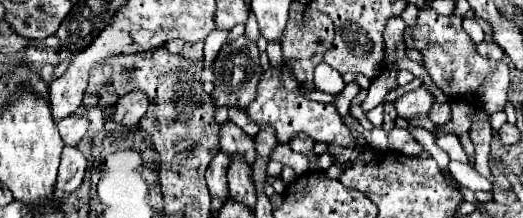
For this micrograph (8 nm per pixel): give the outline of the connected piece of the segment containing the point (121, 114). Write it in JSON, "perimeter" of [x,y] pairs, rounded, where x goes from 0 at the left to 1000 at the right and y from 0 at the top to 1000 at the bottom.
{"perimeter":[[[252,413],[249,431],[233,440],[222,468],[222,523],[218,550],[237,569],[237,578],[260,578],[268,560],[268,541],[279,523],[283,505],[283,440],[272,413]]]}

